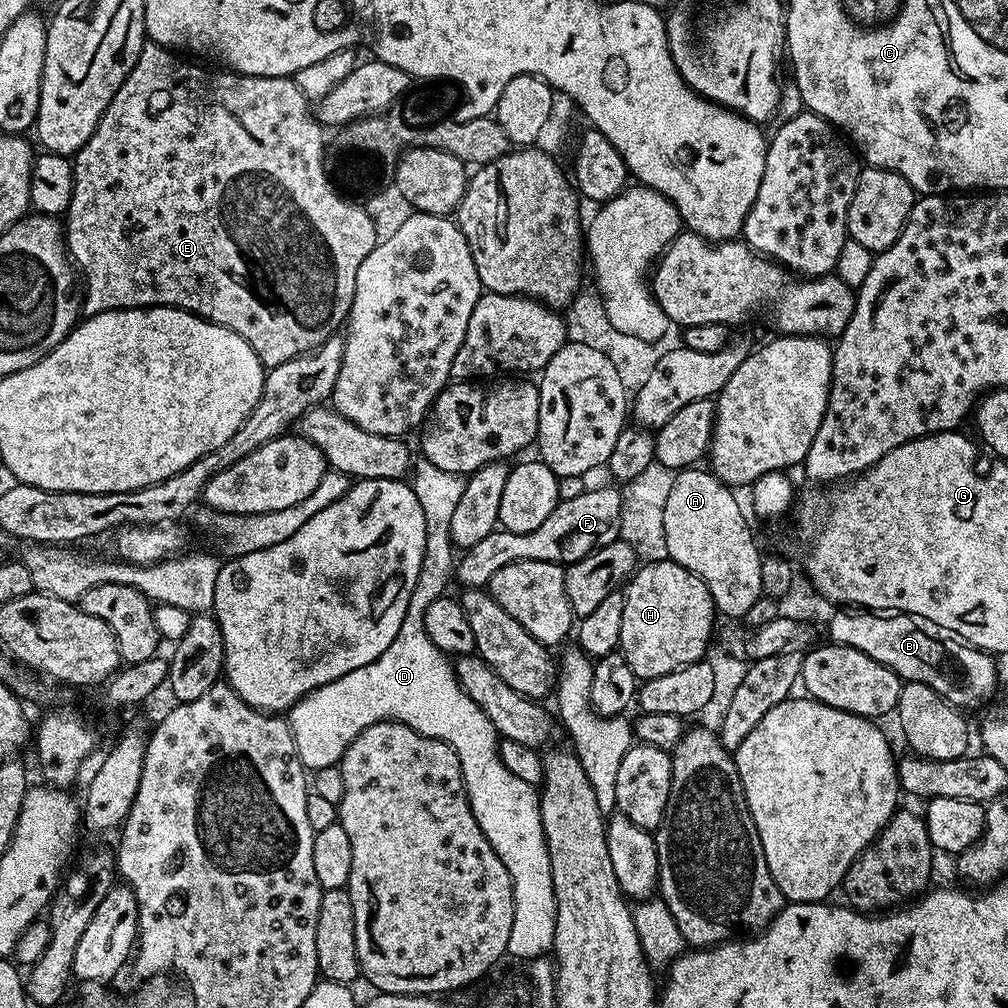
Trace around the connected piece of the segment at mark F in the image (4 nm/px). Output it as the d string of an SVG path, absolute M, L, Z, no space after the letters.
M592 488L577 496L565 495L550 510L550 518L526 534L497 530L486 534L482 542L463 549L454 569L455 583L464 588L487 589L492 576L510 562L554 562L567 566L586 558L594 550L612 544L620 535L620 511L623 508L619 488Z

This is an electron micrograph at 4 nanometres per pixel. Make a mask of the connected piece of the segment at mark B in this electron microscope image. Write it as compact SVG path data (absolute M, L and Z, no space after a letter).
M836 610L832 616L831 639L837 644L848 644L851 648L862 650L870 658L894 669L901 681L922 682L943 700L961 710L979 709L993 699L996 664L992 660L995 659L980 648L964 643L959 636L946 631L942 626L921 616L864 614L860 615L864 617L844 617L840 612L843 611Z

